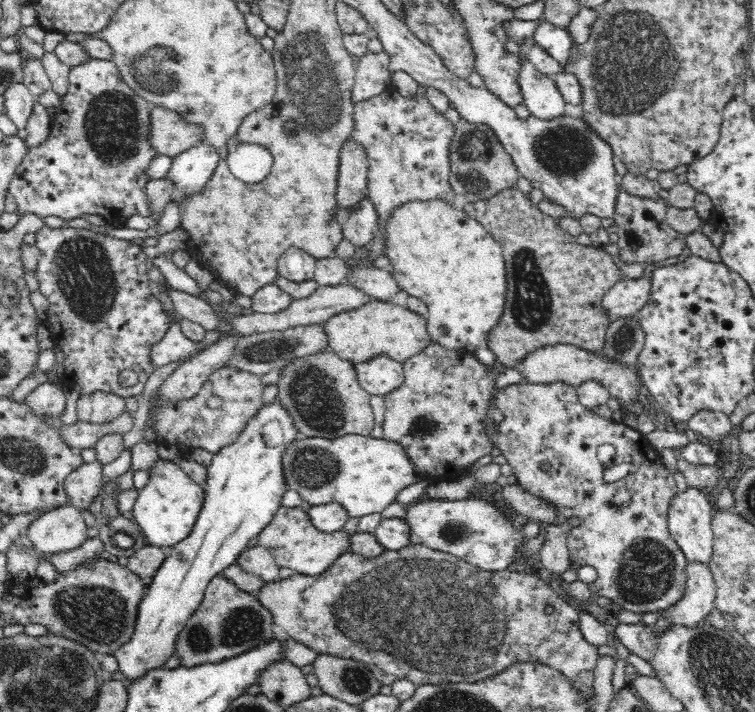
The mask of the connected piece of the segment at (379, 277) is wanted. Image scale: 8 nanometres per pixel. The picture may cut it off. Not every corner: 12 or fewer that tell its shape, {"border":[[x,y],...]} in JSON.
{"border":[[349,269],[347,282],[372,300],[391,302],[401,291],[393,273]]}

